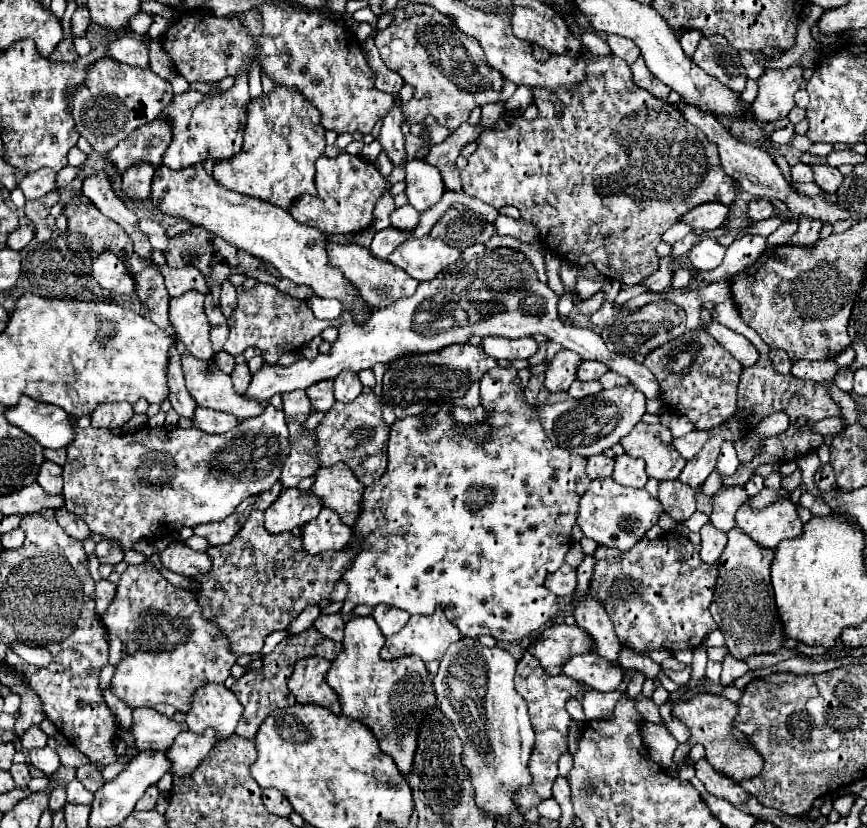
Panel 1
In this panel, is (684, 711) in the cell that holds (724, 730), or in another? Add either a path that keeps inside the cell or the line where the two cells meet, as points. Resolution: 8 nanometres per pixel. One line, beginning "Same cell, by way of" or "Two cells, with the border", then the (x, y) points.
Same cell, by way of (721, 720), (695, 719)

